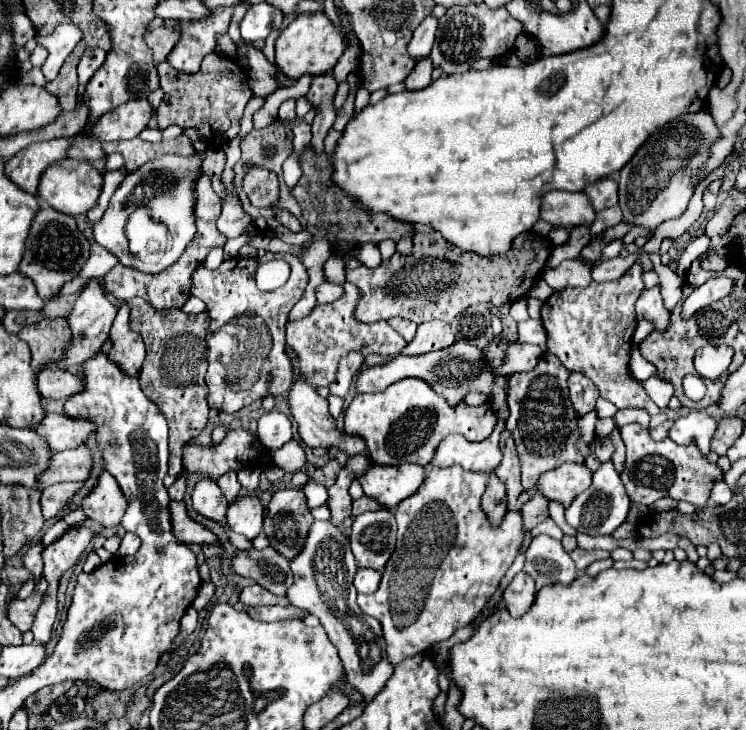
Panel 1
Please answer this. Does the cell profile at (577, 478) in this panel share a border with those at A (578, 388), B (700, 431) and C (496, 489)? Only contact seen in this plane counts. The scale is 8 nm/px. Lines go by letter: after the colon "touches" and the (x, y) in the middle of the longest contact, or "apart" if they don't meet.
A: apart
B: apart
C: apart

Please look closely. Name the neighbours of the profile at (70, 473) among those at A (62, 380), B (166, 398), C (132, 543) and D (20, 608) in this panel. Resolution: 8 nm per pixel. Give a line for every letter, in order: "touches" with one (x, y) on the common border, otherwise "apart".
A: apart
B: apart
C: apart
D: apart

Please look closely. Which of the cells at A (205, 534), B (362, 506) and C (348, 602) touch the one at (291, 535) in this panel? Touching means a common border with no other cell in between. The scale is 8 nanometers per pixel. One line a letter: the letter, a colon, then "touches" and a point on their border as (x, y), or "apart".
A: apart
B: apart
C: touches (305, 541)

